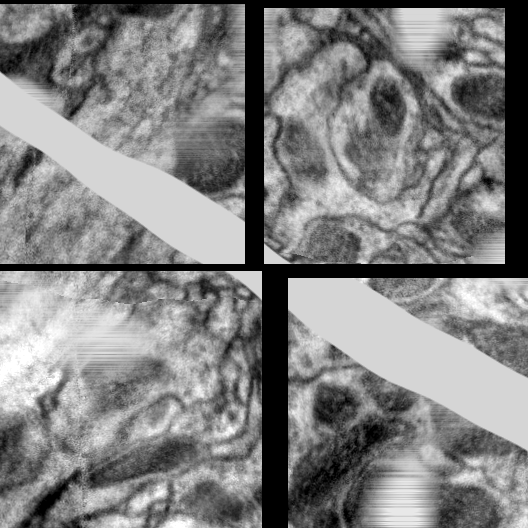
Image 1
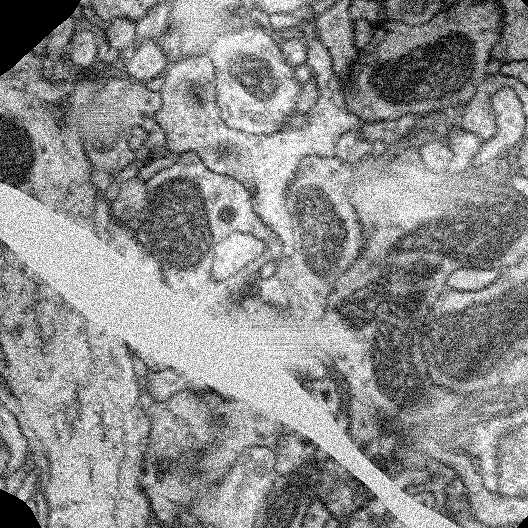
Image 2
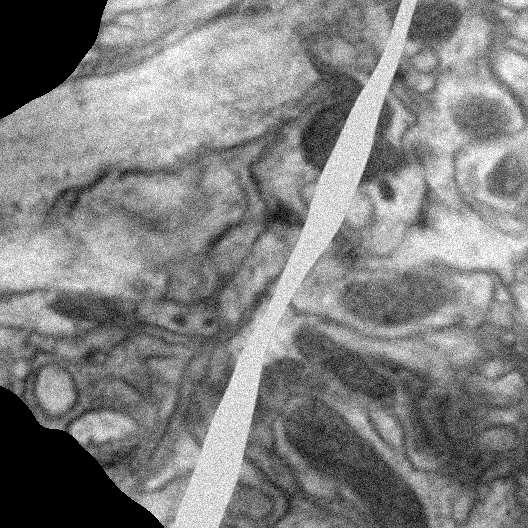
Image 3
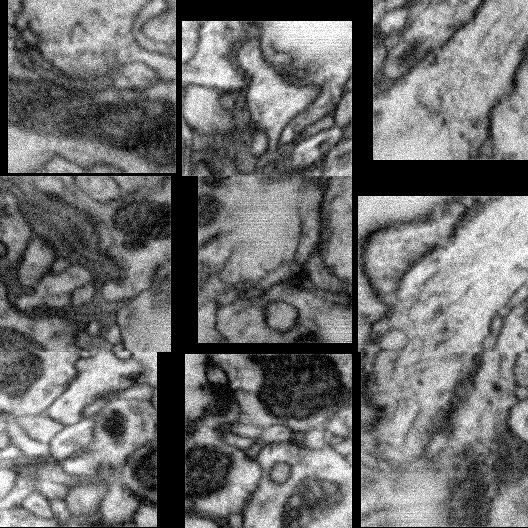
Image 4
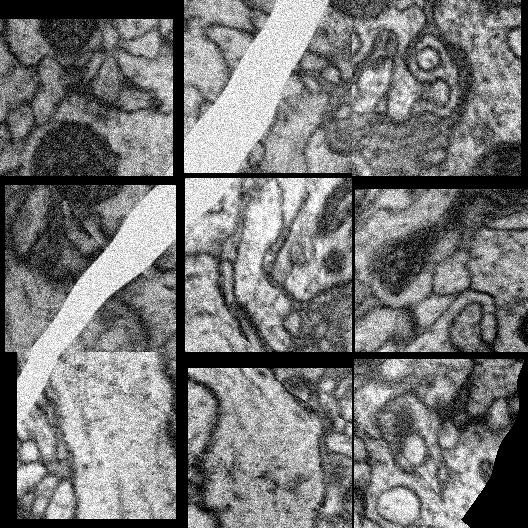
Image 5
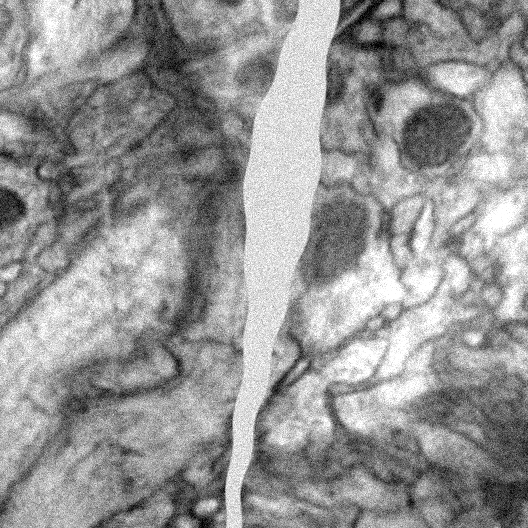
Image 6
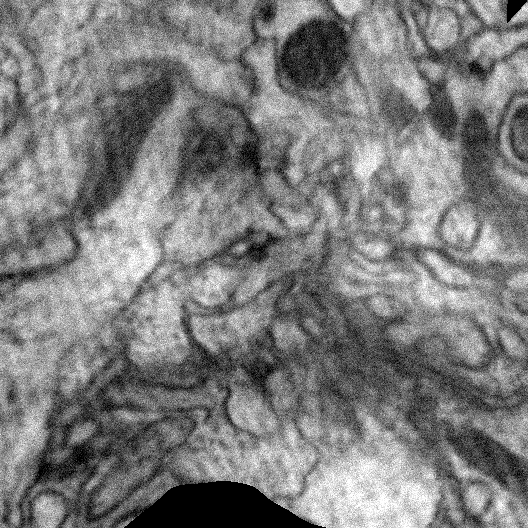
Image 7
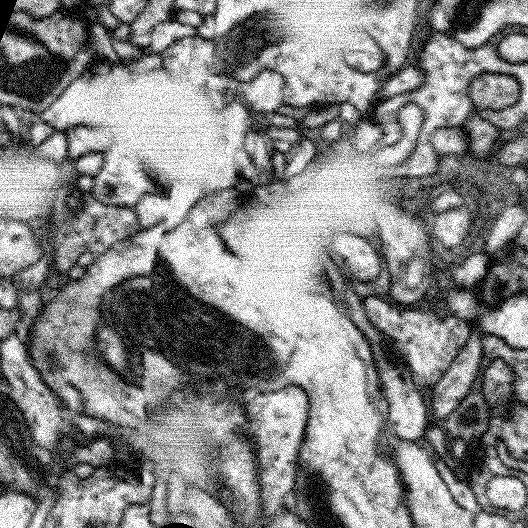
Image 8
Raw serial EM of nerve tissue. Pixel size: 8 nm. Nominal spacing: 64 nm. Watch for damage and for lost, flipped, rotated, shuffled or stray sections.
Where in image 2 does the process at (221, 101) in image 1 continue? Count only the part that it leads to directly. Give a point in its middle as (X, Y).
(125, 208)

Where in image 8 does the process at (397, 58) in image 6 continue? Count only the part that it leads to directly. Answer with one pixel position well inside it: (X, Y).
(89, 164)

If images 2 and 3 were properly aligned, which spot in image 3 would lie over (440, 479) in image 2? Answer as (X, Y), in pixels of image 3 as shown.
(148, 438)

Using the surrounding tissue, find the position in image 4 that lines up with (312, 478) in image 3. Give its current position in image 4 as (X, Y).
(136, 78)

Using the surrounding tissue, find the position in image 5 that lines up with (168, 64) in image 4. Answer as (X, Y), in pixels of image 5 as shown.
(442, 303)

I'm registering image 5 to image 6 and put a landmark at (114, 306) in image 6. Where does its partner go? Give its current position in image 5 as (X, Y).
(108, 382)

